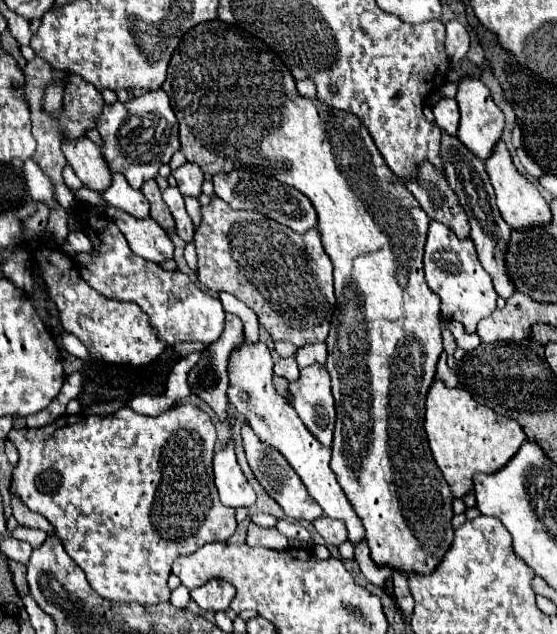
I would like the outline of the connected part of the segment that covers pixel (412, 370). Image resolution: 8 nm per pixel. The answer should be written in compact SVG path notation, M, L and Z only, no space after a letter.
M217 20L211 22L203 22L193 26L189 32L183 34L177 50L171 56L169 68L167 68L167 80L163 82L161 90L167 92L167 96L171 98L171 108L177 116L179 122L179 140L181 140L181 152L183 156L193 162L199 164L201 170L205 174L229 174L233 170L249 170L249 172L261 172L265 176L277 178L279 182L297 188L299 192L303 192L315 206L317 216L319 216L319 224L317 230L321 234L323 240L323 248L327 252L327 256L331 258L335 270L335 296L337 296L337 306L331 318L331 330L327 336L327 372L331 376L331 390L333 390L333 398L335 398L335 412L337 412L337 422L335 422L335 436L333 436L333 458L331 458L331 470L335 472L345 496L349 498L351 506L355 508L355 512L359 514L359 518L363 520L365 526L365 540L371 548L371 558L377 564L387 564L389 568L395 570L403 570L403 572L433 572L437 568L437 564L441 562L441 558L445 556L445 552L451 546L453 540L453 526L451 526L451 518L453 518L453 494L449 490L449 484L445 482L441 470L437 468L429 444L427 444L427 436L423 430L423 414L425 414L425 396L427 390L433 382L435 376L435 364L439 360L439 354L443 352L443 340L441 340L441 312L439 312L439 300L435 296L435 292L431 288L427 288L427 280L423 276L423 246L425 246L425 236L427 236L427 226L429 226L429 216L419 208L417 200L413 198L413 194L405 188L403 180L397 180L397 176L393 176L393 172L389 172L389 166L385 164L381 152L377 152L377 146L373 144L373 138L369 136L369 130L361 124L361 120L349 112L333 112L333 108L321 104L321 100L317 98L305 98L297 92L295 88L295 80L293 74L289 72L289 68L285 68L285 64L281 64L281 58L267 48L267 44L255 36L251 36L249 32L241 30L235 24L227 24Z

